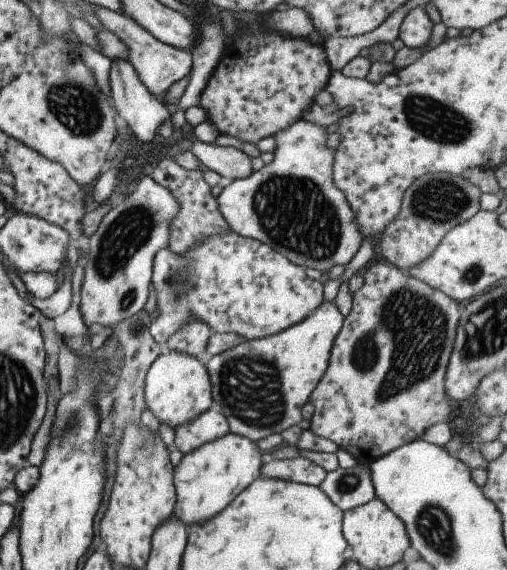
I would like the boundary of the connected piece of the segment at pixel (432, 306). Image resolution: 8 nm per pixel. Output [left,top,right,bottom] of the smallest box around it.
[309,262,458,463]

